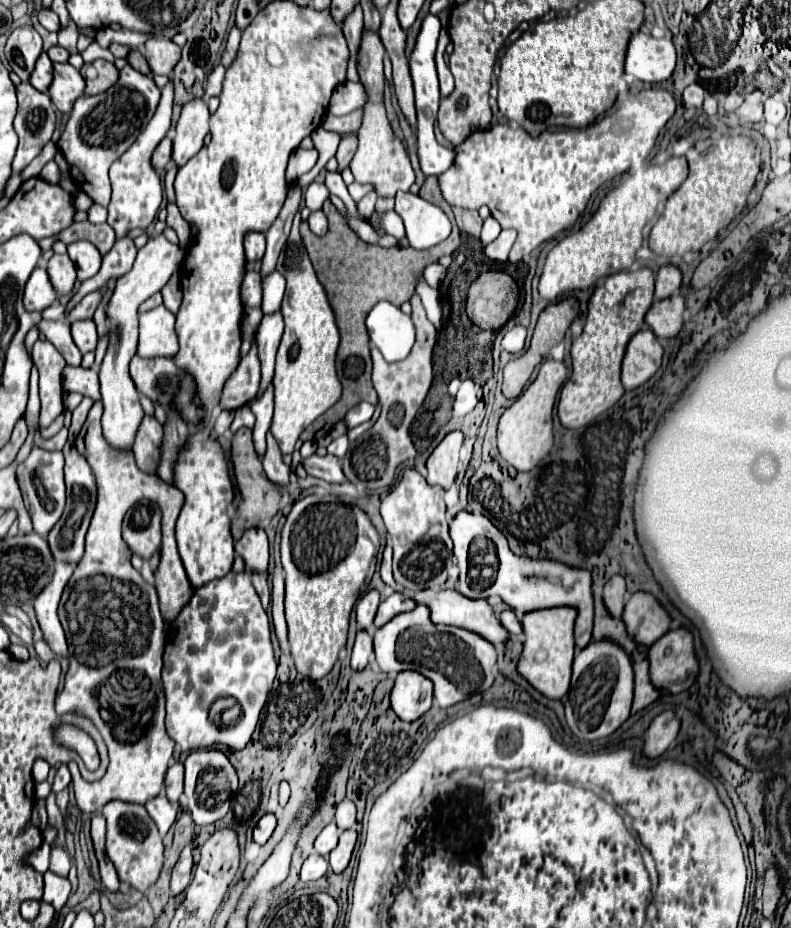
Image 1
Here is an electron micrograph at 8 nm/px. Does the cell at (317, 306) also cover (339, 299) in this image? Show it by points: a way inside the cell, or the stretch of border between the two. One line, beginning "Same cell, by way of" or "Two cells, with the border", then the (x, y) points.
Two cells, with the border (340, 383), (335, 364), (336, 353), (340, 344), (340, 336), (336, 325), (334, 312), (332, 311), (330, 303)

